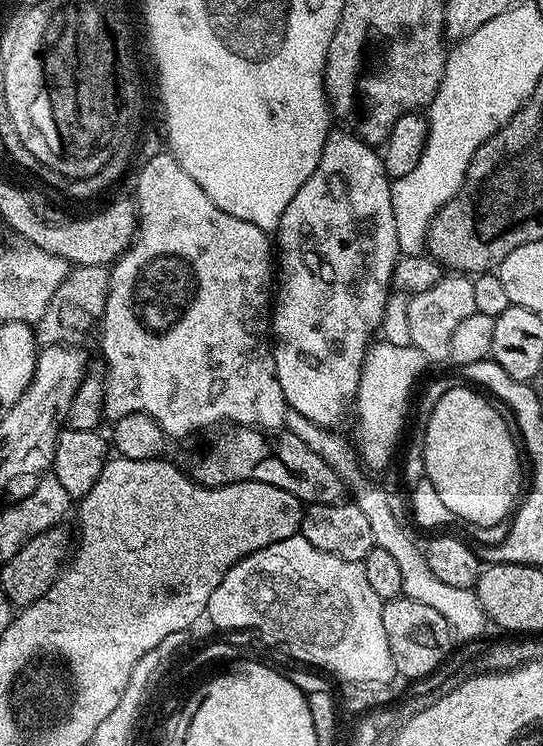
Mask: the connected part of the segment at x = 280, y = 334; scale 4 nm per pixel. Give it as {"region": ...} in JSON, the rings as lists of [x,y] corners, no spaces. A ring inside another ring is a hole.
{"region":[[[351,130],[329,131],[322,154],[318,158],[318,166],[306,182],[290,198],[290,206],[280,219],[278,235],[280,235],[280,248],[278,244],[278,256],[284,259],[284,281],[279,281],[278,287],[274,292],[274,307],[270,312],[270,332],[274,337],[274,351],[276,354],[276,373],[278,382],[284,391],[284,399],[287,407],[291,411],[297,412],[303,418],[316,424],[318,427],[331,429],[344,416],[344,411],[350,408],[355,401],[356,391],[360,389],[360,368],[364,364],[365,355],[370,347],[372,335],[377,335],[380,323],[383,320],[386,302],[390,295],[390,285],[392,283],[392,271],[396,265],[398,257],[401,255],[398,246],[398,230],[394,226],[394,206],[392,205],[392,185],[388,171],[384,168],[383,155],[373,145],[360,139]]]}

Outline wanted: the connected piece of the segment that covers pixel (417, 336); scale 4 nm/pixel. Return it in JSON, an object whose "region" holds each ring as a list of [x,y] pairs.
{"region":[[[448,274],[428,290],[415,293],[408,301],[406,319],[409,323],[411,345],[427,356],[429,361],[448,360],[452,355],[452,335],[458,330],[462,318],[470,318],[476,312],[474,286],[464,274]]]}

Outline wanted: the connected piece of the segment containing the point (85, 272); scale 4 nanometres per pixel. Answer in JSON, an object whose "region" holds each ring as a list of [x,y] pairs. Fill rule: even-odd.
{"region":[[[104,264],[76,266],[69,271],[62,286],[58,286],[54,292],[50,306],[46,306],[46,314],[42,314],[42,318],[34,325],[37,345],[80,346],[92,331],[97,331],[108,297],[108,273],[109,269]]]}

